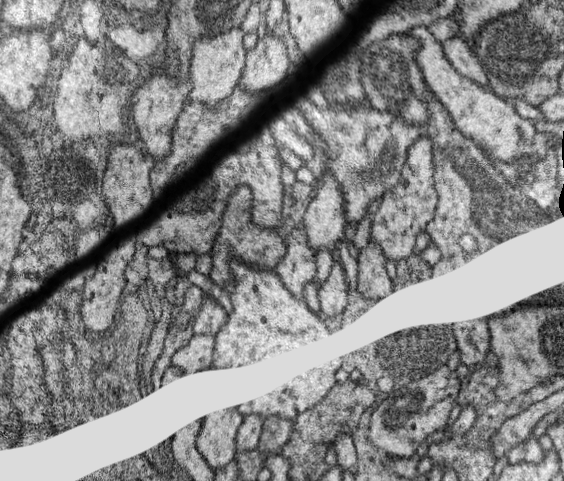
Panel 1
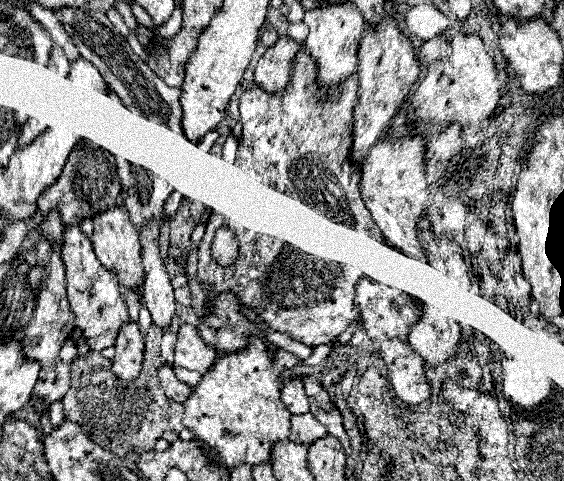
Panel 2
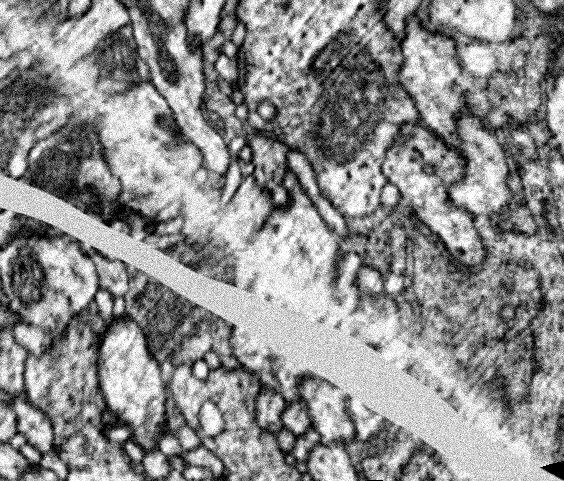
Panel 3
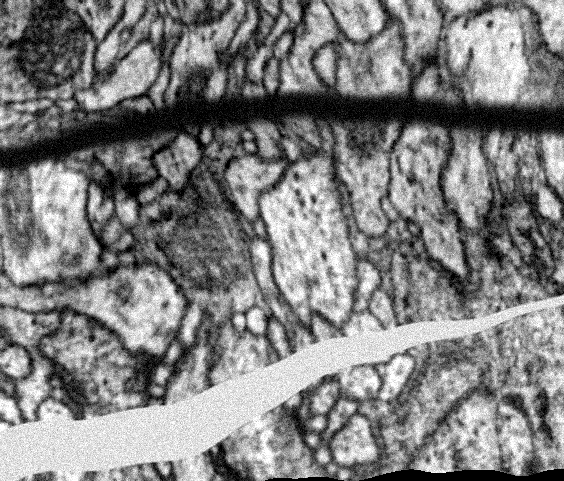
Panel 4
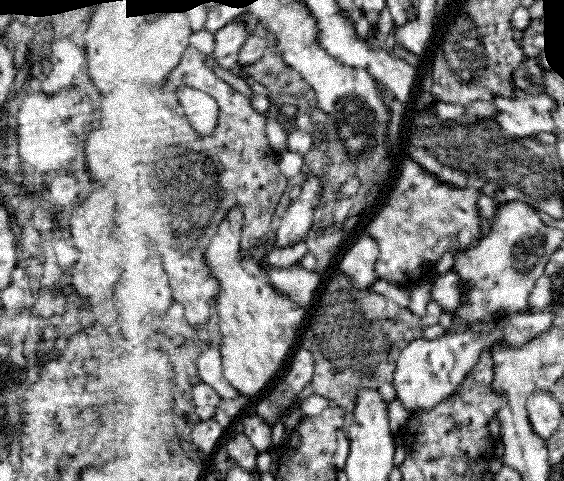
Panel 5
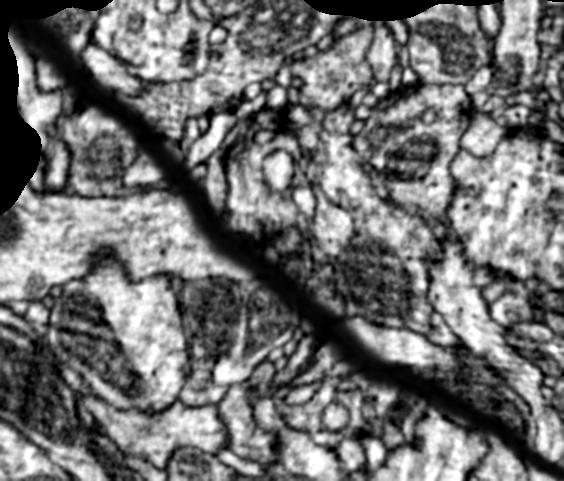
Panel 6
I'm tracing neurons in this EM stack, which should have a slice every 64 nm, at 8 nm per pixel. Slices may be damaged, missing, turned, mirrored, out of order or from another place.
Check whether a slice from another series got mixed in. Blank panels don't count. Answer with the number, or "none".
6

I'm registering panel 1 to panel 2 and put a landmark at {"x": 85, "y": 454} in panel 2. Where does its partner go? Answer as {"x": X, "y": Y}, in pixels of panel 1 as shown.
{"x": 425, "y": 387}

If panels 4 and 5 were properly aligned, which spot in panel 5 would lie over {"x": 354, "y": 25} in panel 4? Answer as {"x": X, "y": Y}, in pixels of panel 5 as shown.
{"x": 163, "y": 78}

